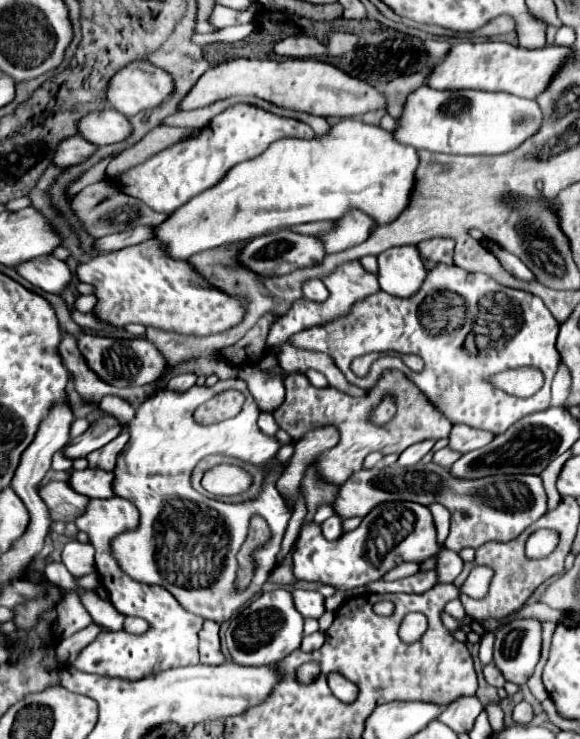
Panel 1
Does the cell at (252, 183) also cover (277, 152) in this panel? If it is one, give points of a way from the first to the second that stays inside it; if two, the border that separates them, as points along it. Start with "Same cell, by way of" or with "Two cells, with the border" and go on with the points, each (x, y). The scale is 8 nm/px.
Same cell, by way of (262, 167)

